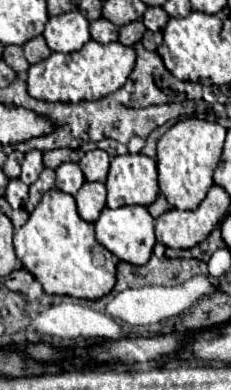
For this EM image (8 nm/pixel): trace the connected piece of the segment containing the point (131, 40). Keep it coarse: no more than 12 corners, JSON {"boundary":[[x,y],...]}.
{"boundary":[[142,21],[120,27],[118,41],[132,47],[142,39],[146,27]]}

